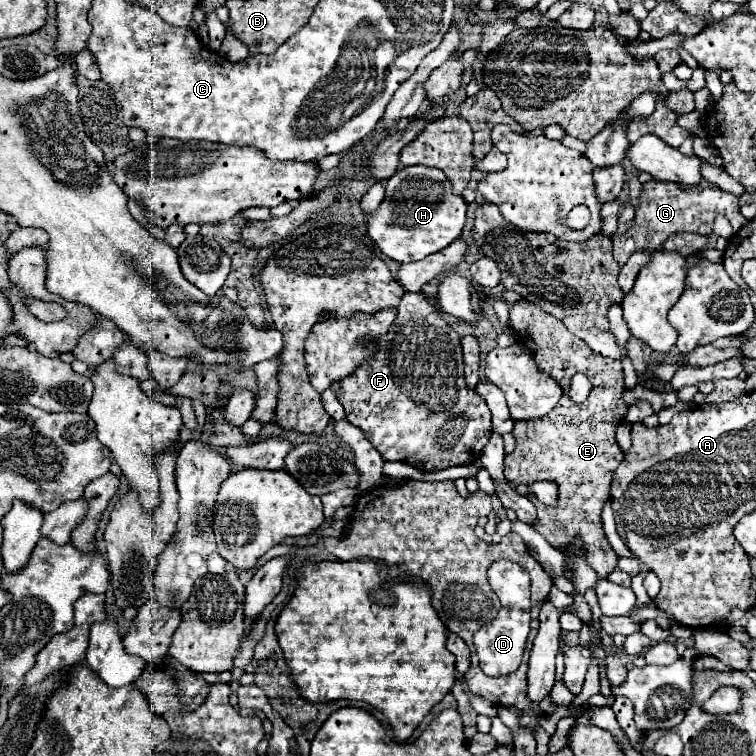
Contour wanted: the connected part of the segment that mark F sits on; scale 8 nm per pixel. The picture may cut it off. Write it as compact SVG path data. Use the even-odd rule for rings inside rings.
M406 292L394 324L390 326L388 334L380 338L380 352L368 362L364 362L348 378L348 386L352 388L346 388L344 380L344 390L338 398L346 410L348 422L364 430L364 434L384 460L408 462L424 472L472 464L480 458L480 452L492 434L492 424L490 410L484 398L466 388L462 370L462 348L456 330L452 330L442 320L438 308L426 302L422 294Z

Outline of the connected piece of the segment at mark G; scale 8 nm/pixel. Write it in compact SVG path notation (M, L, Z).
M700 180L700 186L684 186L680 184L666 184L666 182L646 182L644 194L640 198L640 208L636 210L636 224L624 236L614 238L614 258L618 264L626 264L630 254L636 250L658 250L662 242L670 234L678 232L696 232L696 234L712 234L712 224L716 216L726 216L734 230L740 230L748 220L740 214L738 196L722 192L718 186L710 184L708 180Z

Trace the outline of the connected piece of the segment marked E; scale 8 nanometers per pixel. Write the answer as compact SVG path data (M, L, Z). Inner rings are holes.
M528 298L512 304L510 328L514 330L516 340L532 350L538 368L560 382L562 398L546 416L524 420L514 426L512 434L516 438L516 448L514 452L506 454L504 476L512 486L530 486L536 480L556 482L560 488L560 504L556 508L544 506L532 492L528 494L538 510L534 528L554 548L560 550L570 544L574 536L580 534L586 548L588 564L598 572L600 578L606 578L618 562L616 552L606 540L600 514L604 504L610 500L612 476L624 460L624 452L616 442L616 428L628 412L628 404L622 400L622 394L626 390L622 364L592 352L590 346L584 340L576 338L570 330L566 330L566 326L558 318L552 318L552 314L540 310ZM574 374L584 374L592 384L590 396L580 404L568 396L570 380Z

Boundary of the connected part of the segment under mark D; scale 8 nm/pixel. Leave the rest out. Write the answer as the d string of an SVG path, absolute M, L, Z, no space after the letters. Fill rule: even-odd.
M496 560L488 570L488 582L492 590L498 594L502 608L496 620L482 626L474 634L474 646L476 646L476 654L484 674L504 676L504 674L510 674L512 670L518 670L524 656L526 640L530 634L530 576L516 562Z

